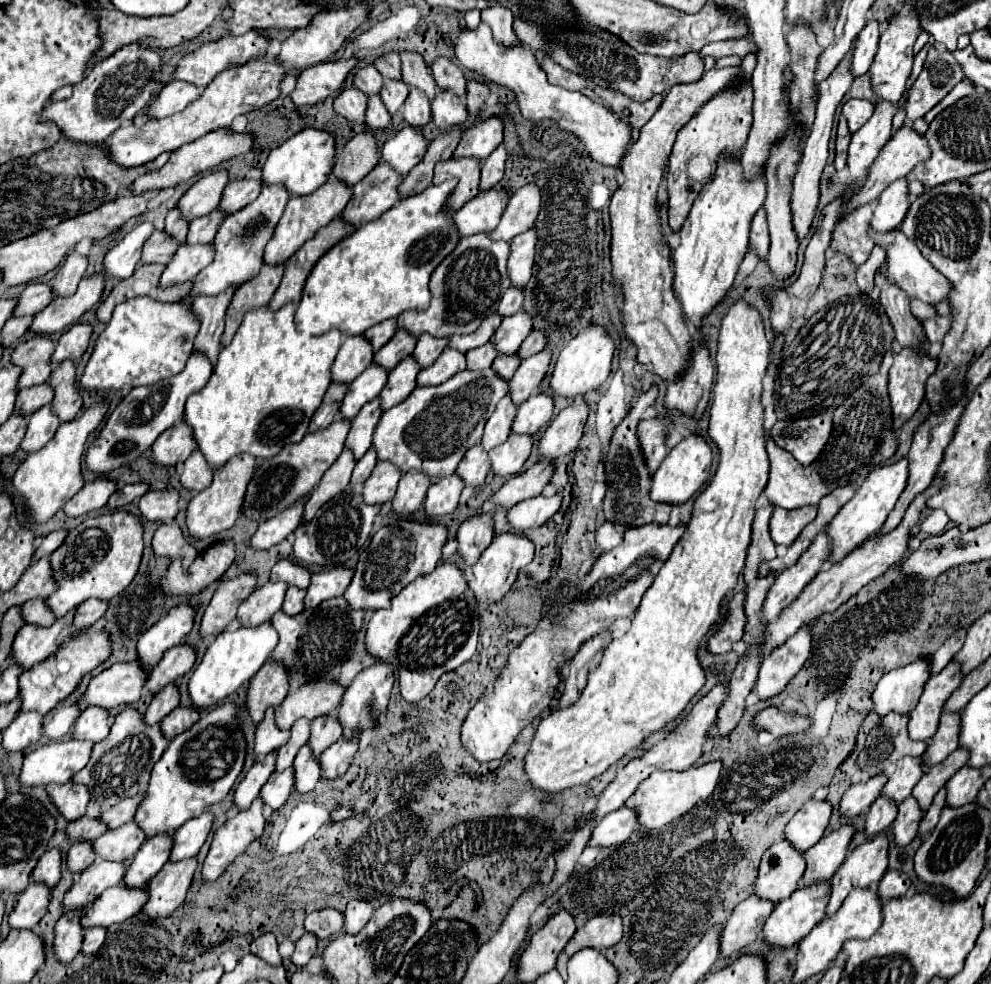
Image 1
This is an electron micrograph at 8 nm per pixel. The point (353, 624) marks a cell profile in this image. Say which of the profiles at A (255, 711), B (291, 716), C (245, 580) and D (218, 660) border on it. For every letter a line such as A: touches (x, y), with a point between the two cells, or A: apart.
A: touches (285, 671)
B: touches (313, 682)
C: apart
D: touches (277, 635)

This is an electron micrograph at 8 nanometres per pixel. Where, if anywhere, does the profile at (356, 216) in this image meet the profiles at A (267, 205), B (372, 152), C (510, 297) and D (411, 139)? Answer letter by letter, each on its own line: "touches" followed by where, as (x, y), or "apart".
A: apart
B: touches (366, 175)
C: apart
D: touches (392, 168)

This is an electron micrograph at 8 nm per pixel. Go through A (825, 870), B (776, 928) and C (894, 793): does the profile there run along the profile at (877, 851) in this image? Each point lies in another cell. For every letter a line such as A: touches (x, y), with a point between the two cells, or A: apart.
A: touches (839, 866)
B: touches (828, 899)
C: apart

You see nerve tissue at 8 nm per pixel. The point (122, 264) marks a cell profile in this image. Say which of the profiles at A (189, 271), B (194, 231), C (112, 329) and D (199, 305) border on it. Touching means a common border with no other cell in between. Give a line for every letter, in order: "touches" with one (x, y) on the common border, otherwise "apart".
A: apart
B: apart
C: apart
D: apart

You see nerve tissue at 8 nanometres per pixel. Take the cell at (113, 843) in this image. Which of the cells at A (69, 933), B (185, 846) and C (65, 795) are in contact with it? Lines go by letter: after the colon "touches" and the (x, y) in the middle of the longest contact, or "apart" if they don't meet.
A: apart
B: apart
C: apart

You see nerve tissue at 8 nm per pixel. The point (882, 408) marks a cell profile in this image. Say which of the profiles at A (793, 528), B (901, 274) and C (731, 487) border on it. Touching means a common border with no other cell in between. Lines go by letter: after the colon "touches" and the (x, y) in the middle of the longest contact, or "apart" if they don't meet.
A: touches (794, 508)
B: apart
C: touches (768, 462)

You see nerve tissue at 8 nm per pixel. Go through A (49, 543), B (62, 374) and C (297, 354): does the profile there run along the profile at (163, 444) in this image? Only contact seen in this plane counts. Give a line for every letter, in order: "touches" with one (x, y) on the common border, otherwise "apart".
A: apart
B: apart
C: touches (191, 432)

